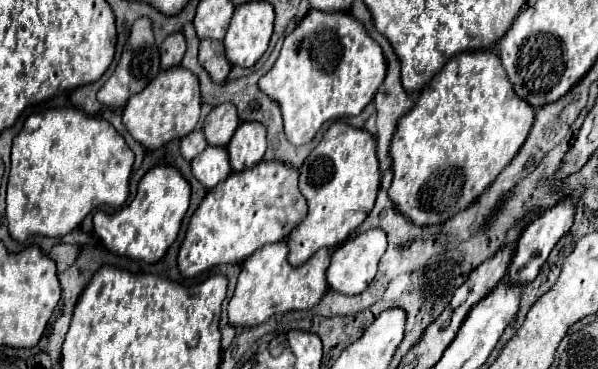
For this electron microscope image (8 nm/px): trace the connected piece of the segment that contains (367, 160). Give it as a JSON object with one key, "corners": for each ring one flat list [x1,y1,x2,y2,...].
{"corners":[[334,122,300,168,300,192,306,196,308,216,288,236,288,262,300,266,320,248,342,244,370,214,378,186,376,138,366,130]]}

